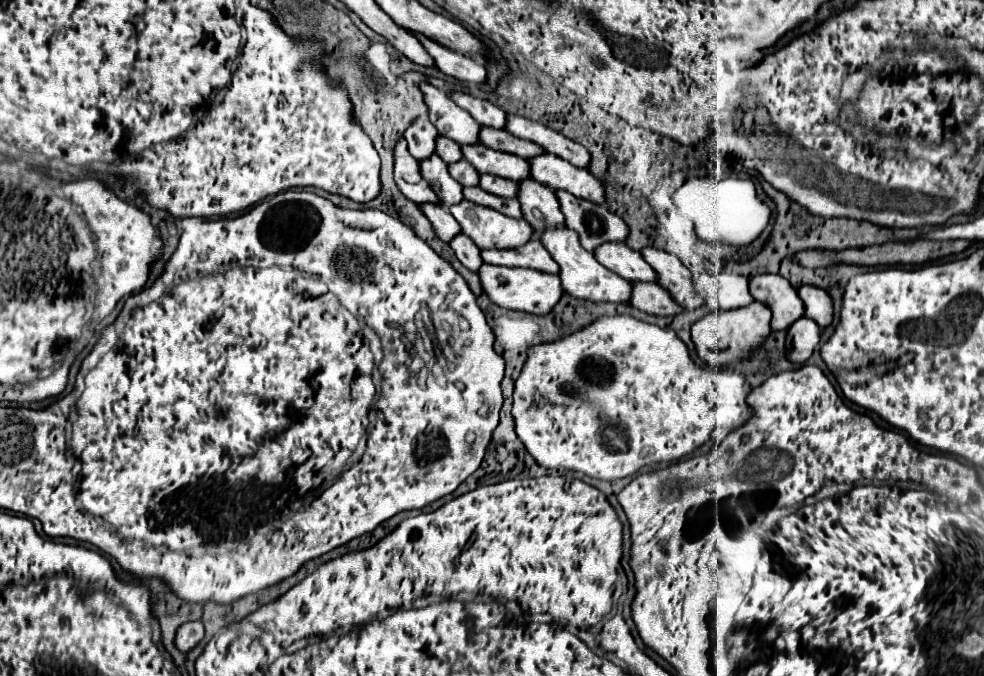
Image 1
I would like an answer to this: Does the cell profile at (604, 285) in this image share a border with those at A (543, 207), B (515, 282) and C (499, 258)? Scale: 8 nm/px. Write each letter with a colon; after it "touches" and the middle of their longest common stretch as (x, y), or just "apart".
A: touches (550, 228)
B: touches (560, 284)
C: touches (550, 254)

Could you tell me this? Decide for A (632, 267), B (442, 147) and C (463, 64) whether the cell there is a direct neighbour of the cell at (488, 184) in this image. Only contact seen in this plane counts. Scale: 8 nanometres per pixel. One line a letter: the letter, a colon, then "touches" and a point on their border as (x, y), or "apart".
A: apart
B: apart
C: apart

